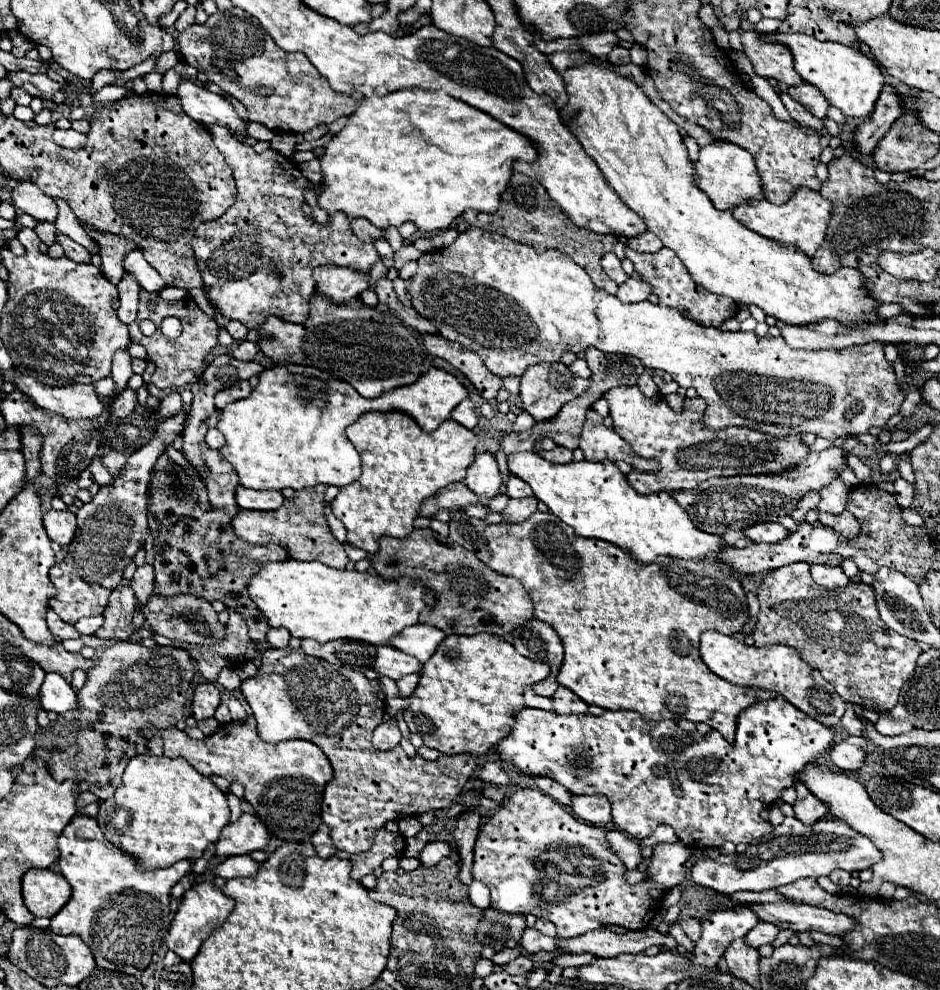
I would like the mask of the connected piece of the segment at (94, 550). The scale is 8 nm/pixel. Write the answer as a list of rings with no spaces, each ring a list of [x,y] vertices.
[[[186,410],[164,420],[152,440],[138,448],[126,462],[120,476],[84,504],[78,510],[78,530],[70,542],[70,550],[60,564],[50,568],[50,582],[56,588],[56,596],[50,598],[50,608],[68,624],[76,624],[84,616],[98,616],[108,604],[110,592],[120,584],[124,568],[132,562],[138,546],[144,544],[148,524],[146,524],[146,492],[150,482],[150,470],[164,448],[182,434],[186,420]]]

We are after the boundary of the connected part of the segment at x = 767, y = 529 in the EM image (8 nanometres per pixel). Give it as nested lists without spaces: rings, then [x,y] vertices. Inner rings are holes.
[[[762,522],[762,524],[754,524],[754,526],[746,528],[744,534],[748,538],[752,538],[754,542],[774,544],[774,542],[784,540],[786,536],[790,536],[790,530],[786,530],[782,524],[776,524],[776,522]]]

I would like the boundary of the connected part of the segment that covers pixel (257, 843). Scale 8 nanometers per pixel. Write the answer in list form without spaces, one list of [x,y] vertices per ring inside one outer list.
[[[242,814],[238,822],[230,822],[216,844],[218,856],[238,856],[250,854],[254,850],[266,848],[270,842],[270,832],[266,824],[256,814]]]

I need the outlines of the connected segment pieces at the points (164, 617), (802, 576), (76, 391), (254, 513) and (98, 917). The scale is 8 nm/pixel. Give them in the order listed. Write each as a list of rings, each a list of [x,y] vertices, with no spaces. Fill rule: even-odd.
[[[152,594],[148,602],[142,606],[142,614],[146,616],[146,622],[150,624],[150,630],[156,634],[162,634],[166,638],[188,642],[188,644],[216,644],[224,636],[224,626],[218,622],[216,610],[208,600],[196,594],[176,594],[176,596],[160,596]]]
[[[798,562],[772,570],[758,590],[758,600],[760,614],[754,628],[756,646],[788,644],[798,648],[802,658],[818,668],[848,702],[874,712],[888,712],[896,706],[900,688],[914,672],[922,648],[916,640],[900,636],[882,624],[872,586],[850,582],[846,588],[826,590],[824,596],[824,588],[810,576],[810,566]]]
[[[14,376],[18,390],[28,394],[40,408],[64,416],[68,420],[92,420],[112,410],[112,402],[104,404],[90,384],[72,384],[66,388],[50,388],[30,380],[30,376]]]
[[[318,484],[314,488],[302,488],[296,492],[294,498],[288,498],[282,508],[270,512],[258,510],[240,510],[238,516],[232,520],[232,528],[236,536],[248,544],[282,544],[290,558],[294,560],[318,560],[330,568],[344,570],[348,564],[348,556],[344,546],[332,536],[332,530],[320,522],[326,522],[324,516],[324,492],[326,486]]]
[[[76,814],[58,838],[58,868],[72,886],[68,904],[52,918],[50,928],[56,934],[76,934],[94,952],[96,964],[124,974],[142,972],[154,958],[162,938],[170,930],[168,898],[172,886],[192,872],[192,860],[180,860],[168,868],[152,872],[140,870],[136,858],[110,844],[96,818]],[[154,950],[154,952],[148,952]]]

